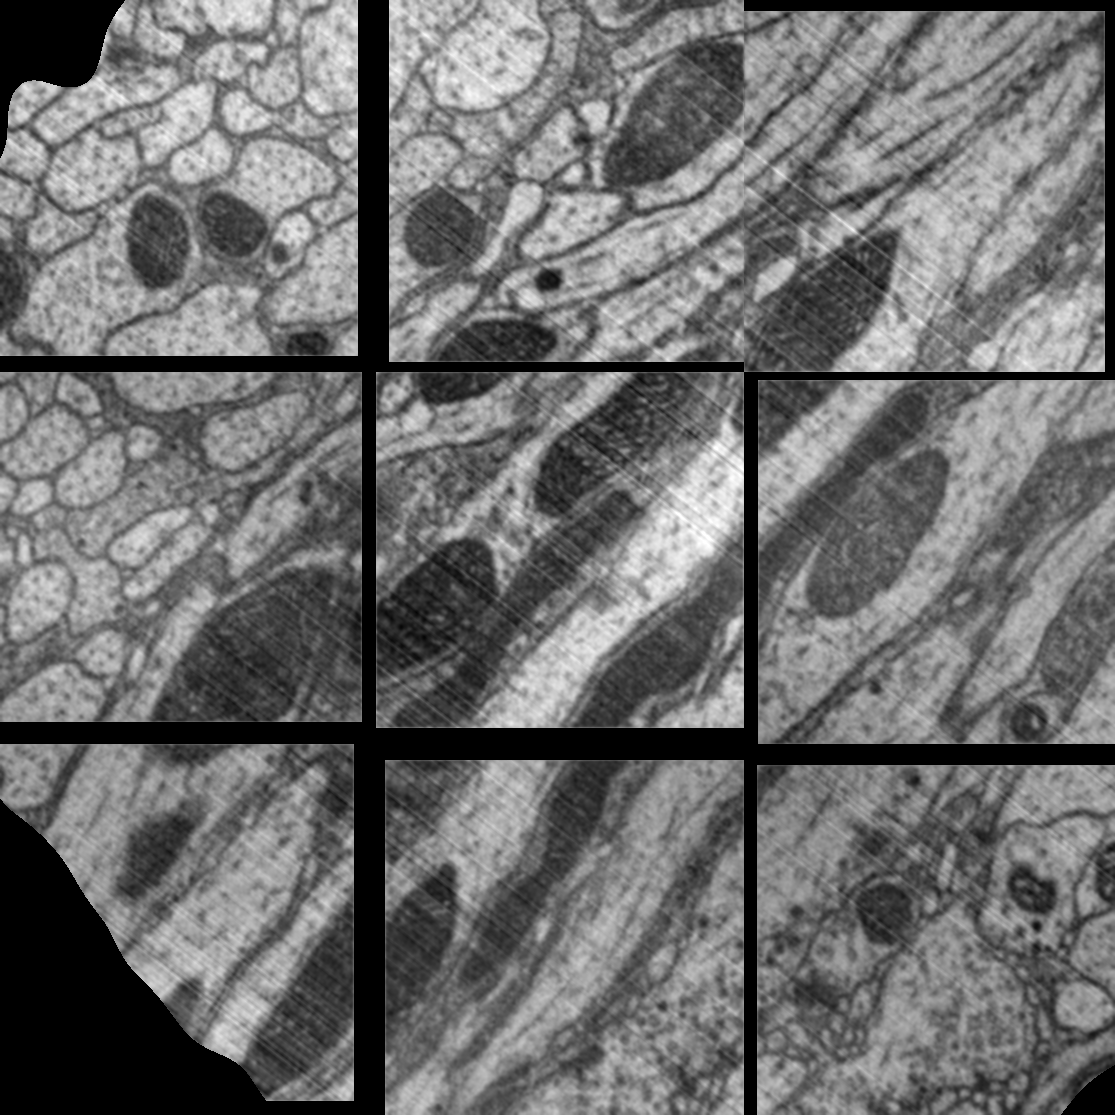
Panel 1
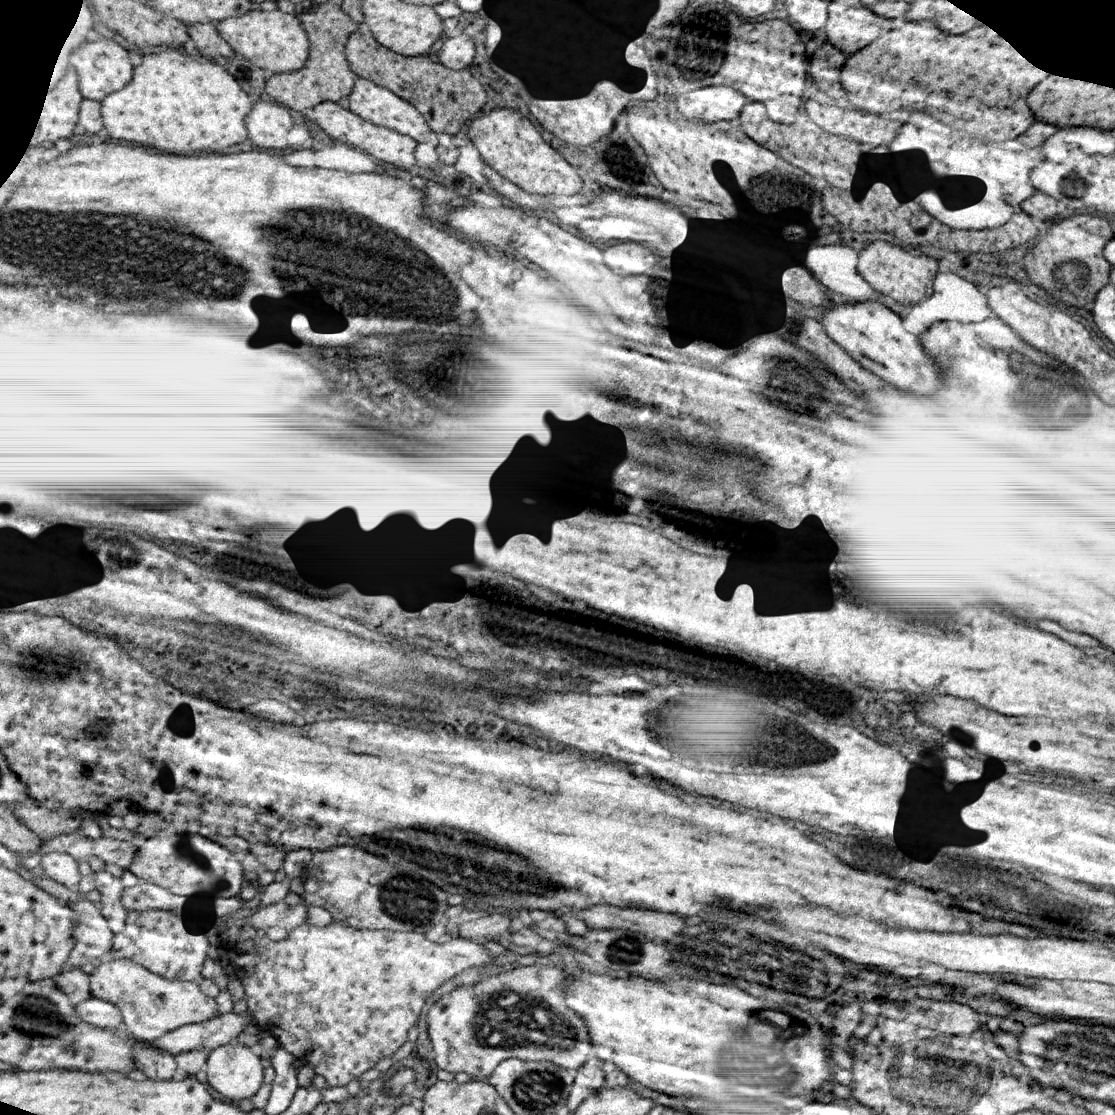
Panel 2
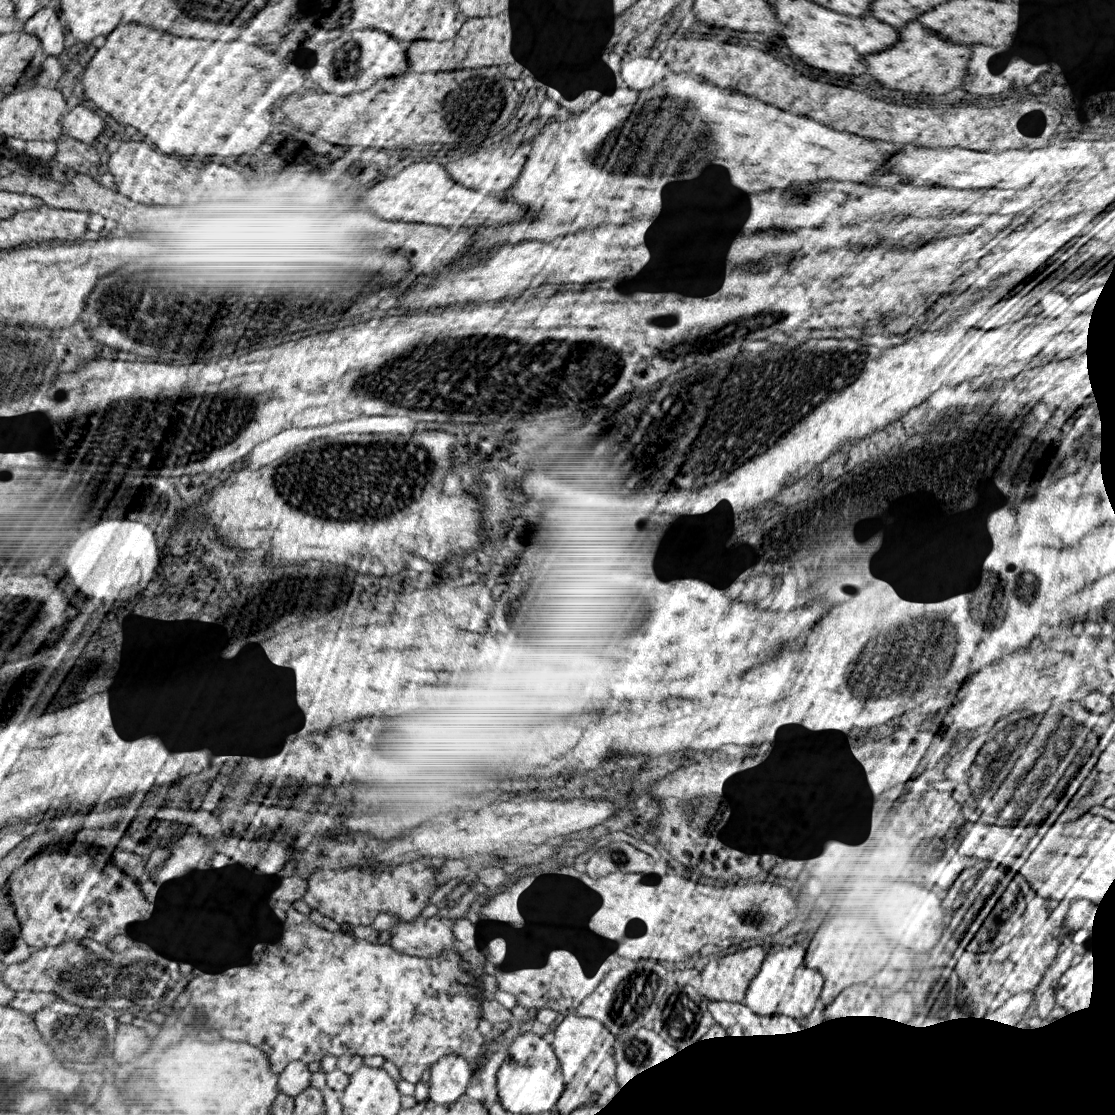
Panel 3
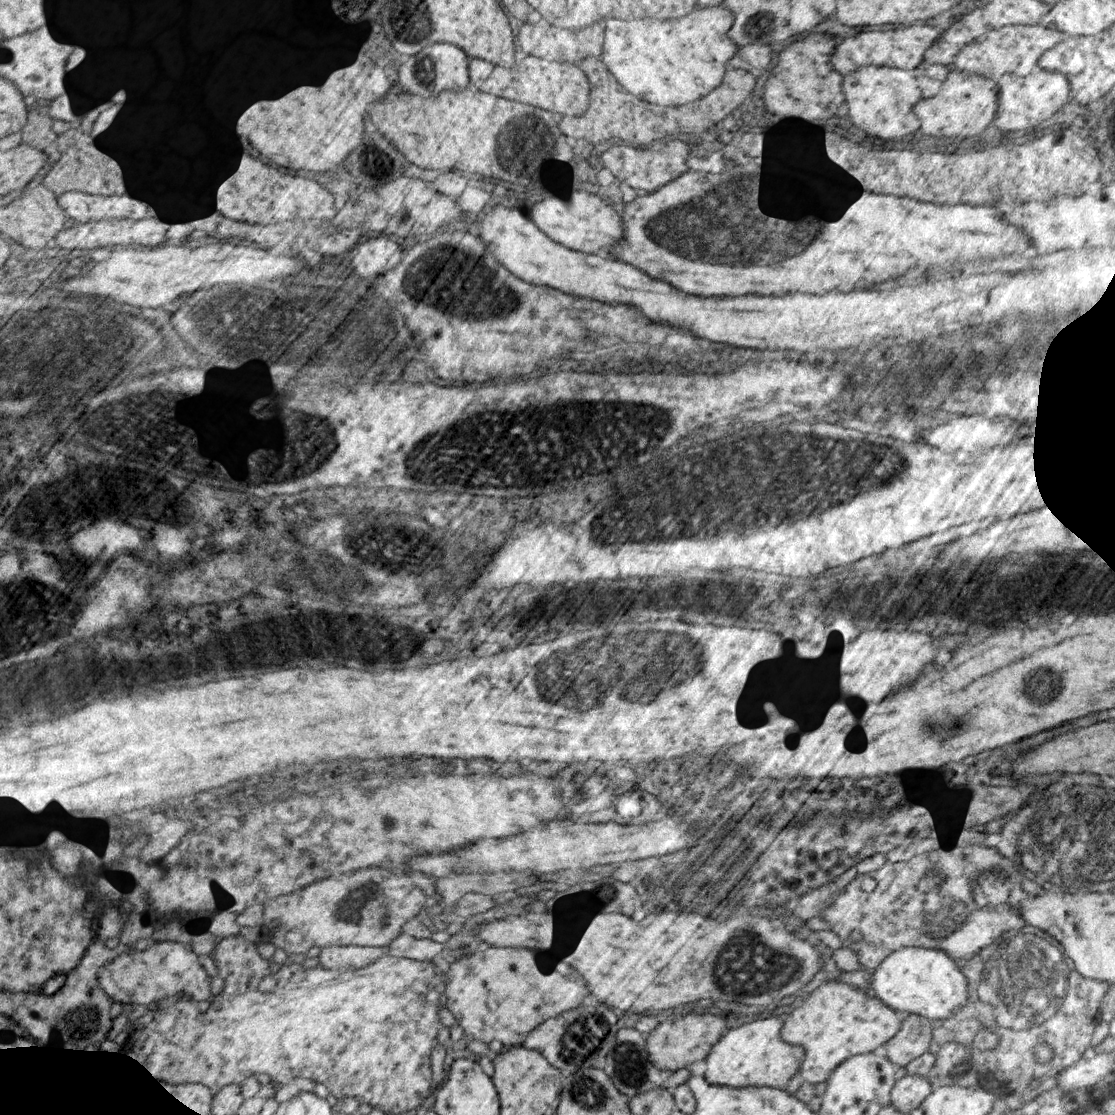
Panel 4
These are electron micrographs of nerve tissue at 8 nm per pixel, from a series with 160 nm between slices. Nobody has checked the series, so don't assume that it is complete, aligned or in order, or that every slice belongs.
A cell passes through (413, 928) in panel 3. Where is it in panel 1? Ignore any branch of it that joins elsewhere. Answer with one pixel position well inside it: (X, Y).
(864, 998)

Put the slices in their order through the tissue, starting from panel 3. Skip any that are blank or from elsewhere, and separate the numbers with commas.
3, 4, 1, 2

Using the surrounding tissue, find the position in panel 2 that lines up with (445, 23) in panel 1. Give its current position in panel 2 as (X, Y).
(979, 121)

